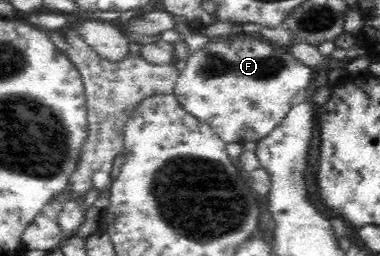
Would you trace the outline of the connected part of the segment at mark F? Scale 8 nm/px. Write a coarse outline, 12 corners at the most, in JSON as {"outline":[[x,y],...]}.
{"outline":[[268,40],[209,42],[174,87],[227,144],[307,101],[311,68]]}

